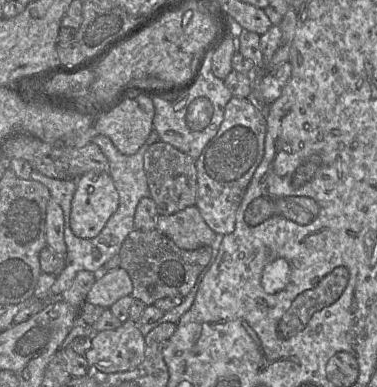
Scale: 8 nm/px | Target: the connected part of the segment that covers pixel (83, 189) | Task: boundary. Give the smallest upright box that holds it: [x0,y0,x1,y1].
[70,170,119,237]

